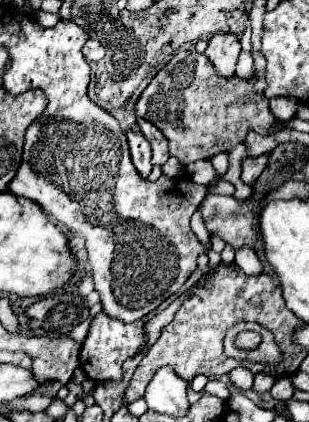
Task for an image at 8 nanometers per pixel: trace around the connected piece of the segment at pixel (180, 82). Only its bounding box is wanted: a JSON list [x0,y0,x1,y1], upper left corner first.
[136,38,280,166]

